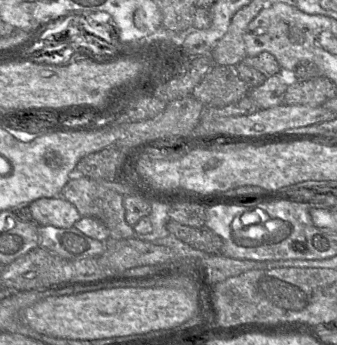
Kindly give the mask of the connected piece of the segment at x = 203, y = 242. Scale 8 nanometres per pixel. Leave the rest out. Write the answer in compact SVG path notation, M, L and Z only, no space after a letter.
M170 220L167 230L176 238L194 249L208 255L221 255L222 239L212 230L204 227L189 227Z

